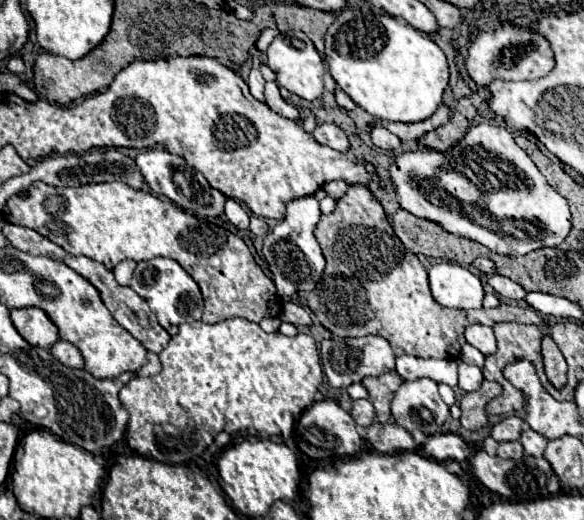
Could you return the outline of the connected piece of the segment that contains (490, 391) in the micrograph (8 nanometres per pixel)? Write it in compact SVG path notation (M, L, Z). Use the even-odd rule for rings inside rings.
M484 380L481 388L475 392L465 393L459 406L461 409L461 426L465 430L481 430L487 424L485 404L501 394L501 386L497 382Z

